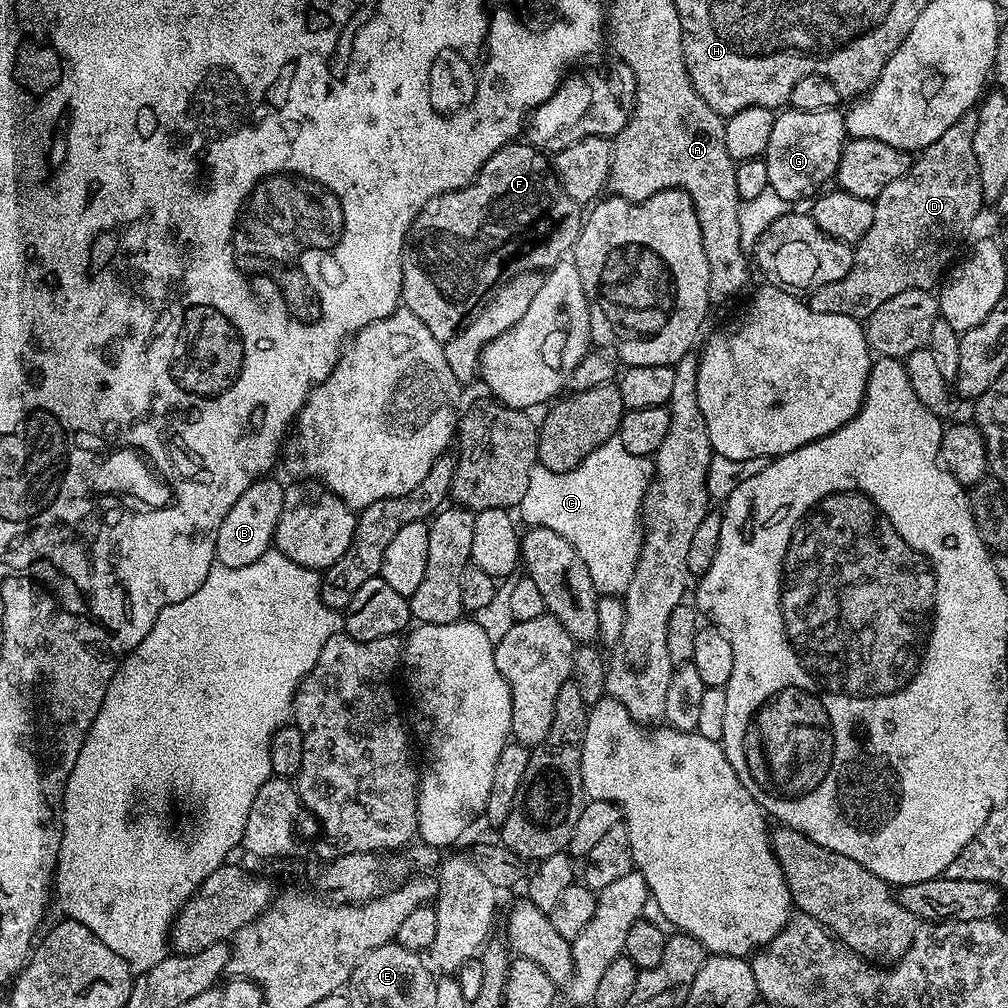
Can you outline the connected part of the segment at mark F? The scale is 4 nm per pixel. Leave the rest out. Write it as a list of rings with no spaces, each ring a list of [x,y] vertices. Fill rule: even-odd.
[[[527,142],[507,144],[484,163],[470,183],[431,200],[416,215],[402,254],[403,307],[412,312],[434,338],[442,342],[454,338],[504,281],[523,272],[553,268],[565,259],[575,249],[581,227],[581,205],[562,190],[549,157]]]

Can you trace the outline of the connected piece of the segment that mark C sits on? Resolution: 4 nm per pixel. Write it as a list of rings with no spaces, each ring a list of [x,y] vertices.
[[[613,438],[598,446],[598,450],[591,452],[569,472],[555,472],[538,462],[534,470],[530,470],[530,486],[526,486],[526,498],[522,498],[518,513],[525,520],[525,525],[549,528],[554,534],[562,534],[562,538],[582,554],[582,562],[586,562],[590,578],[594,578],[597,593],[606,596],[623,594],[634,578],[640,547],[644,545],[642,505],[653,475],[654,464],[649,457],[630,454],[618,438]]]

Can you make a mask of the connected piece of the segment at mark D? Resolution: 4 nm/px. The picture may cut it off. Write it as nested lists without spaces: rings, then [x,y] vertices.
[[[971,111],[962,114],[962,118],[958,118],[958,122],[954,122],[954,126],[950,126],[950,130],[946,130],[946,134],[942,134],[942,138],[935,140],[929,148],[923,149],[913,159],[912,168],[906,175],[902,178],[894,178],[894,182],[890,182],[890,186],[886,186],[886,190],[882,190],[882,194],[876,196],[874,201],[874,223],[870,225],[870,230],[866,230],[866,234],[860,239],[860,243],[855,245],[850,274],[846,274],[846,278],[842,278],[838,282],[830,282],[830,286],[818,286],[818,290],[814,290],[807,297],[808,307],[818,314],[846,314],[850,318],[864,322],[867,321],[870,314],[874,314],[874,310],[878,310],[878,306],[882,306],[882,302],[886,302],[886,298],[894,298],[894,294],[902,294],[902,290],[932,290],[941,283],[942,277],[949,271],[950,265],[953,263],[953,261],[951,262],[952,255],[959,250],[960,243],[963,242],[964,235],[968,232],[968,227],[975,222],[976,215],[980,212],[980,207],[985,207],[986,204],[982,194],[982,182],[978,178],[978,162],[974,158],[975,129],[976,112]]]

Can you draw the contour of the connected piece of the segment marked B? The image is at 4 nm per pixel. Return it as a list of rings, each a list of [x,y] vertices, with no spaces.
[[[272,478],[255,480],[250,490],[246,490],[246,494],[242,494],[242,498],[238,498],[234,506],[230,506],[230,514],[222,518],[216,543],[217,564],[231,568],[250,566],[250,562],[258,562],[258,558],[262,558],[262,554],[266,554],[273,547],[278,518],[282,518],[285,485],[268,479]]]

